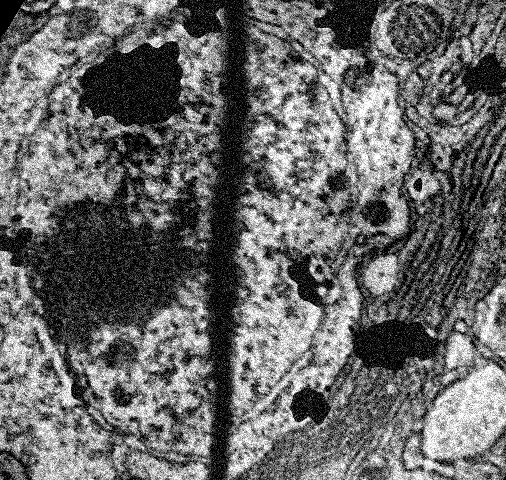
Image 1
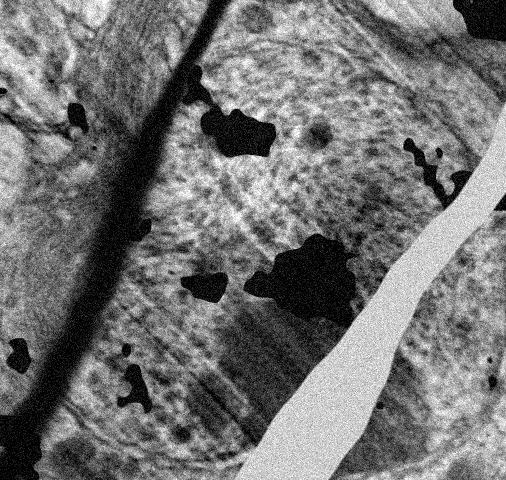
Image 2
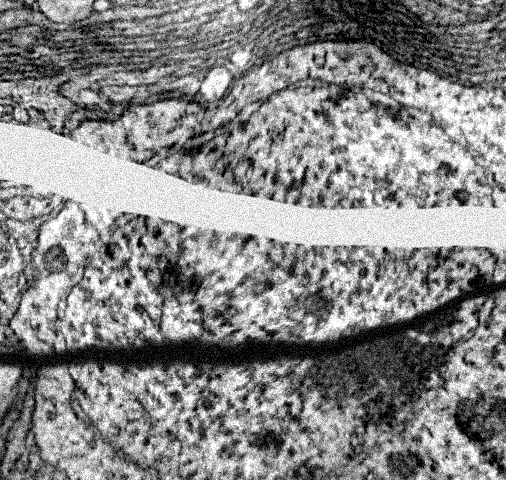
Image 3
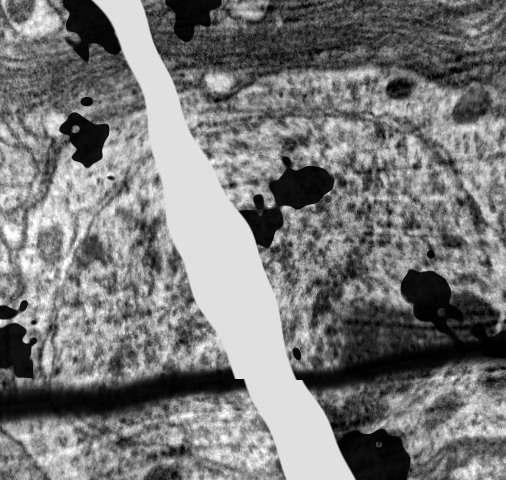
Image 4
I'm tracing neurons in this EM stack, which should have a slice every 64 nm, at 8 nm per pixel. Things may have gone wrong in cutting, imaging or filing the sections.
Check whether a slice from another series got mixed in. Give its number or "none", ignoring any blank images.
none

